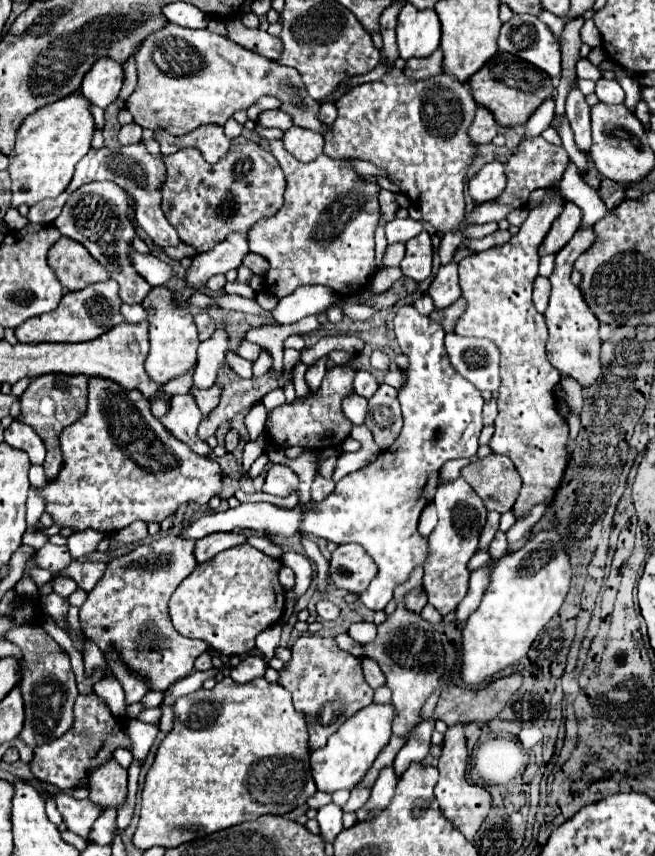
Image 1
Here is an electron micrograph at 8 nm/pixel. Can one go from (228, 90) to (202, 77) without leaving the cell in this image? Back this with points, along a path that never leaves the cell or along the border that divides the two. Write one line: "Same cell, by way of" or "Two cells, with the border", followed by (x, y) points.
Same cell, by way of (215, 83)

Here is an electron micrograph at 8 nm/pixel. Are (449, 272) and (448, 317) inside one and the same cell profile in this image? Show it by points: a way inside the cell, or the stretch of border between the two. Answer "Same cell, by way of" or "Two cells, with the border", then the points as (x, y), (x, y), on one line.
Two cells, with the border (435, 309), (447, 308), (458, 300), (461, 295)

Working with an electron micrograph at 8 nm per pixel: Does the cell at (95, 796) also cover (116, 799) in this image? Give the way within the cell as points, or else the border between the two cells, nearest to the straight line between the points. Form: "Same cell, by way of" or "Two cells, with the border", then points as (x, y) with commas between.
Same cell, by way of (106, 799)

